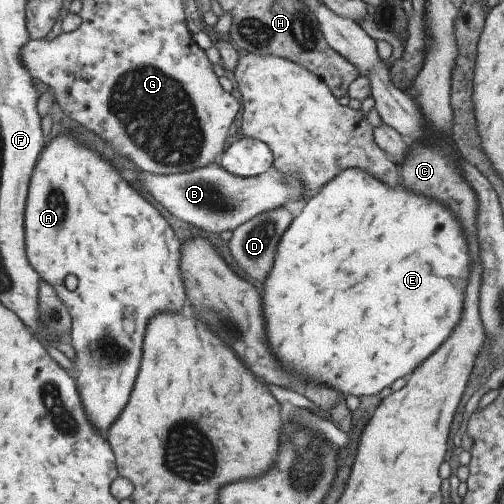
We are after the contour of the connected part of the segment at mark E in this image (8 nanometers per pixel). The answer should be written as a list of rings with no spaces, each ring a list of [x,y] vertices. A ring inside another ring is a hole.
[[[343,168],[331,180],[327,180],[319,191],[305,200],[300,214],[291,220],[283,232],[277,244],[273,266],[261,286],[261,305],[267,334],[265,338],[271,348],[271,354],[277,356],[281,366],[285,366],[287,372],[299,374],[304,379],[304,384],[315,380],[319,384],[325,384],[327,388],[333,388],[338,394],[345,394],[345,397],[349,394],[357,398],[377,394],[397,378],[409,376],[417,364],[422,364],[427,356],[431,356],[447,340],[447,336],[451,336],[449,332],[453,330],[461,314],[463,288],[469,276],[467,246],[453,214],[433,200],[405,192],[401,186],[387,188],[369,174],[371,172],[365,172],[363,168]]]

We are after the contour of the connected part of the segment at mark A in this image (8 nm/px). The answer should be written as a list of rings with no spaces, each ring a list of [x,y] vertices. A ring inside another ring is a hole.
[[[68,132],[53,135],[48,145],[39,152],[35,166],[33,166],[24,203],[24,244],[25,255],[27,260],[29,260],[29,264],[39,274],[39,279],[45,280],[55,290],[55,294],[65,304],[65,308],[69,312],[71,326],[67,343],[75,350],[75,360],[73,360],[75,378],[73,380],[75,380],[75,386],[79,390],[79,398],[81,398],[85,416],[87,416],[87,420],[91,422],[91,426],[97,432],[108,430],[111,422],[123,410],[123,406],[127,403],[127,398],[129,398],[131,393],[131,388],[133,388],[135,376],[137,375],[137,370],[139,370],[145,324],[149,322],[149,318],[153,314],[159,314],[159,312],[181,312],[181,308],[185,304],[185,292],[183,292],[181,278],[179,278],[179,272],[177,272],[177,262],[181,258],[181,244],[175,238],[171,226],[167,224],[161,214],[119,175],[119,171],[112,164],[109,164],[106,158],[83,144],[74,134],[69,134]],[[69,274],[77,278],[77,286],[73,290],[67,290],[64,286],[64,278],[69,276]]]

